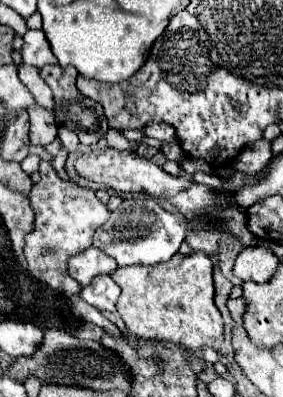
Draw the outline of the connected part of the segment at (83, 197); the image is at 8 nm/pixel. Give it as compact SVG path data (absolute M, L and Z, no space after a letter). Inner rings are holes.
M40 161L40 175L42 175L40 183L36 183L30 193L30 207L36 215L36 223L34 231L26 239L26 249L24 249L30 273L38 281L52 287L54 291L66 295L80 293L82 287L78 285L78 281L68 277L64 261L68 261L72 253L80 253L92 245L94 231L108 221L110 211L106 205L98 201L92 189L84 189L72 181L60 179L54 167L50 165L50 161Z

